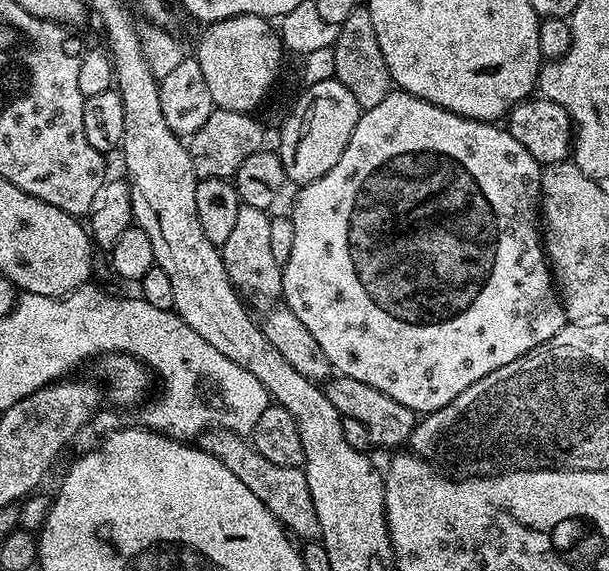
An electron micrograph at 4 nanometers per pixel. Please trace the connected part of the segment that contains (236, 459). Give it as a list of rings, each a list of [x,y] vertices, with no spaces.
[[[211,429],[206,432],[204,442],[206,452],[216,457],[216,461],[220,461],[220,465],[231,471],[247,489],[252,489],[252,493],[256,493],[256,497],[264,501],[268,513],[272,513],[272,517],[276,517],[291,536],[299,535],[302,541],[319,538],[318,518],[312,505],[312,493],[308,489],[306,474],[301,467],[272,465],[268,457],[260,457],[257,449],[235,431]]]

